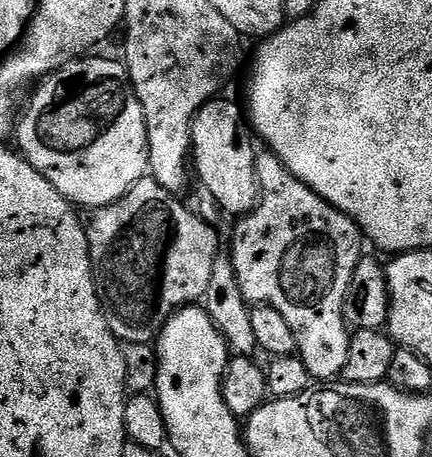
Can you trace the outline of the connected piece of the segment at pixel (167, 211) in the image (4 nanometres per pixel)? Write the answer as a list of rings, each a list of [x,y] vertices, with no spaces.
[[[144,178],[126,191],[116,202],[97,209],[88,220],[86,237],[90,247],[90,265],[98,299],[106,314],[108,326],[119,341],[126,344],[154,344],[162,327],[178,309],[194,306],[201,301],[212,279],[212,266],[220,251],[218,236],[210,224],[193,216],[175,193],[164,190],[160,182]]]

